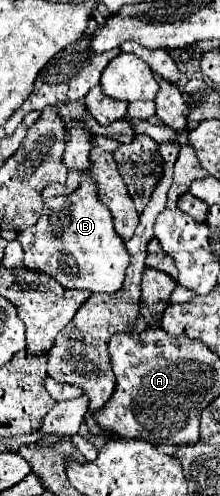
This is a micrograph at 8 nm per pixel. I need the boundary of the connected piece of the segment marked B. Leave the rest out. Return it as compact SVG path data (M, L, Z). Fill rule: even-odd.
M82 124L70 128L68 134L70 140L66 142L63 162L69 170L80 171L82 186L68 196L46 199L42 214L34 226L18 234L24 248L24 264L30 270L46 272L64 288L114 294L124 284L130 254L126 252L124 240L114 232L110 210L98 200L98 188L88 172L92 134L88 134Z

